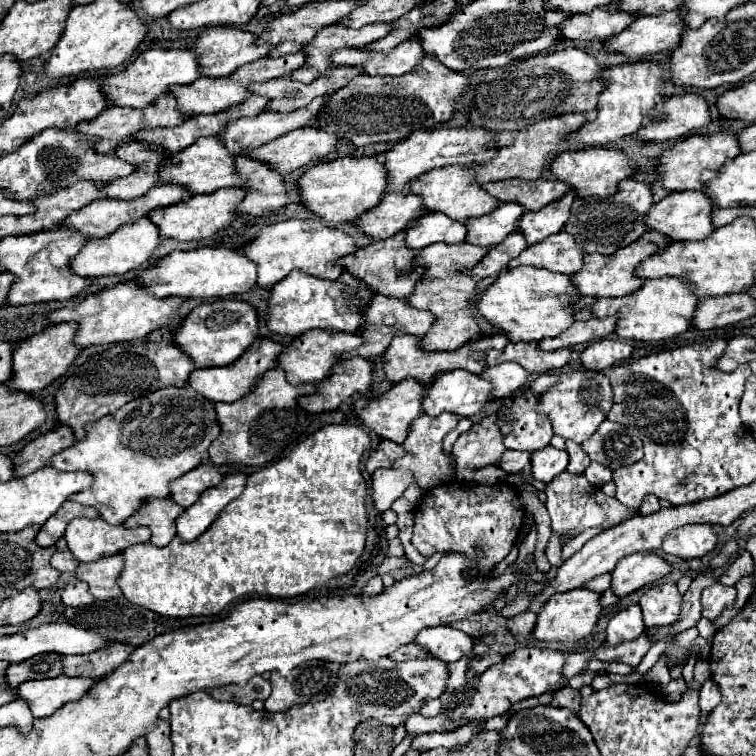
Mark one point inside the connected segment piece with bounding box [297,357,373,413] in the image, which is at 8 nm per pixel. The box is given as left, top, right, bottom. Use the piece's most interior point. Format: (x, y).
(350, 376)

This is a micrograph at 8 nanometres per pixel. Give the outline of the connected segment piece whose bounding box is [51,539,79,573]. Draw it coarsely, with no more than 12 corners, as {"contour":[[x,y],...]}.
{"contour":[[63,539],[57,551],[51,565],[61,573],[75,571],[79,561],[69,553]]}

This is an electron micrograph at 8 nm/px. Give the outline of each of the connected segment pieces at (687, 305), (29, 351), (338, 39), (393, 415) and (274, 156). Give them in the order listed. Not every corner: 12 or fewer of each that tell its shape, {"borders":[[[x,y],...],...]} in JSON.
{"borders":[[[677,277],[645,279],[619,299],[597,299],[617,315],[627,341],[671,339],[691,327],[697,297]],[[73,323],[49,325],[13,349],[11,391],[37,393],[77,353]],[[389,23],[361,29],[331,25],[303,47],[305,63],[289,77],[311,83],[335,49],[361,49],[389,33]],[[413,379],[353,403],[381,439],[403,443],[423,413],[423,385]],[[295,129],[247,157],[281,175],[331,153],[337,137]]]}

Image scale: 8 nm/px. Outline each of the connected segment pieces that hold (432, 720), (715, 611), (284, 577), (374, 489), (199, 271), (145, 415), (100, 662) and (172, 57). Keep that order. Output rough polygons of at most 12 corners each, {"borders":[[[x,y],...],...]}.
{"borders":[[[411,715],[405,721],[409,733],[437,731],[437,717]],[[721,583],[701,595],[703,617],[717,619],[733,605],[733,587]],[[321,427],[193,543],[125,549],[163,617],[293,599],[365,547],[369,435]],[[377,469],[371,475],[373,507],[383,513],[407,485],[413,473]],[[237,249],[173,251],[135,279],[155,297],[223,299],[255,287]],[[165,387],[85,425],[51,457],[75,501],[121,525],[195,469],[215,407]],[[113,643],[89,655],[63,657],[67,677],[105,677],[133,645]],[[147,49],[101,81],[117,107],[145,107],[199,79],[187,49]]]}

